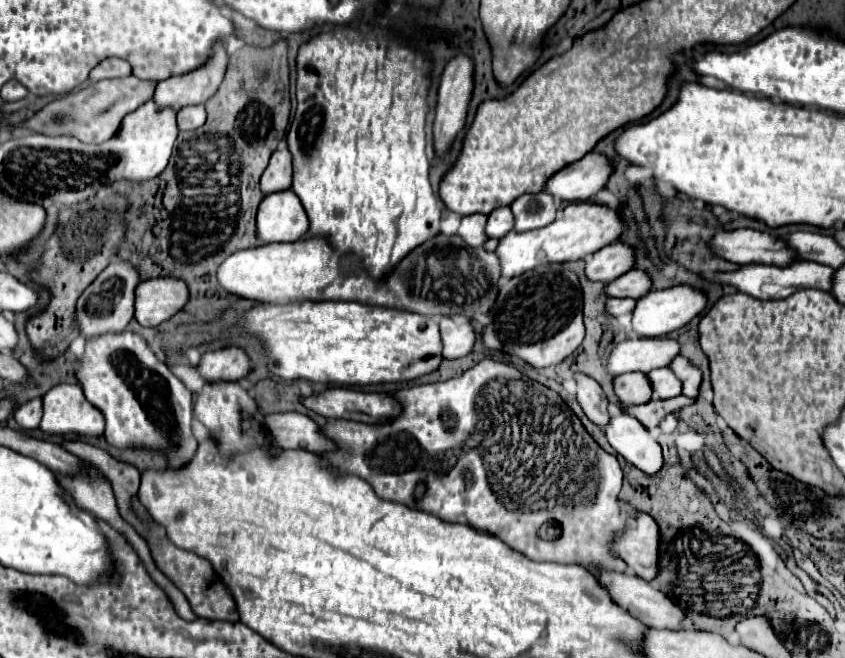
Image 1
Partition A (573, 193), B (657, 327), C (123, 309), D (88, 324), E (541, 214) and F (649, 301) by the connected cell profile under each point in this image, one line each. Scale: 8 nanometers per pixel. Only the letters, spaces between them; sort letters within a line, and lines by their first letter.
A
B F
C D
E

